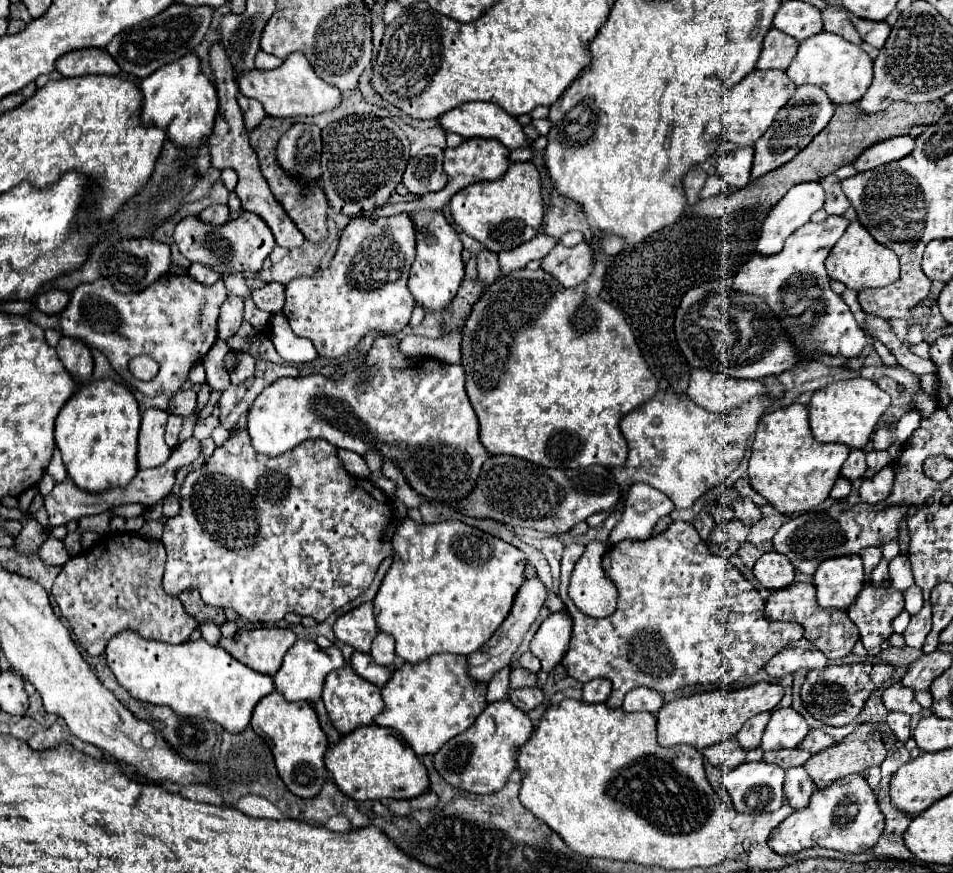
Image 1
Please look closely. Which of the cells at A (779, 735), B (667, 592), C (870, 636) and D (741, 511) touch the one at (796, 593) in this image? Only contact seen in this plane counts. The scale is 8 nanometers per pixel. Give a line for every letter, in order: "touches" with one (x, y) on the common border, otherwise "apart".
A: apart
B: touches (783, 620)
C: touches (854, 624)
D: apart

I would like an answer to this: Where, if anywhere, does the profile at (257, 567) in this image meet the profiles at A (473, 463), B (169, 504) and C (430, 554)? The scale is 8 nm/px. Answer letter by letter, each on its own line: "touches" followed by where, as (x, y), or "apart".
A: touches (287, 450)
B: touches (178, 511)
C: touches (392, 548)

